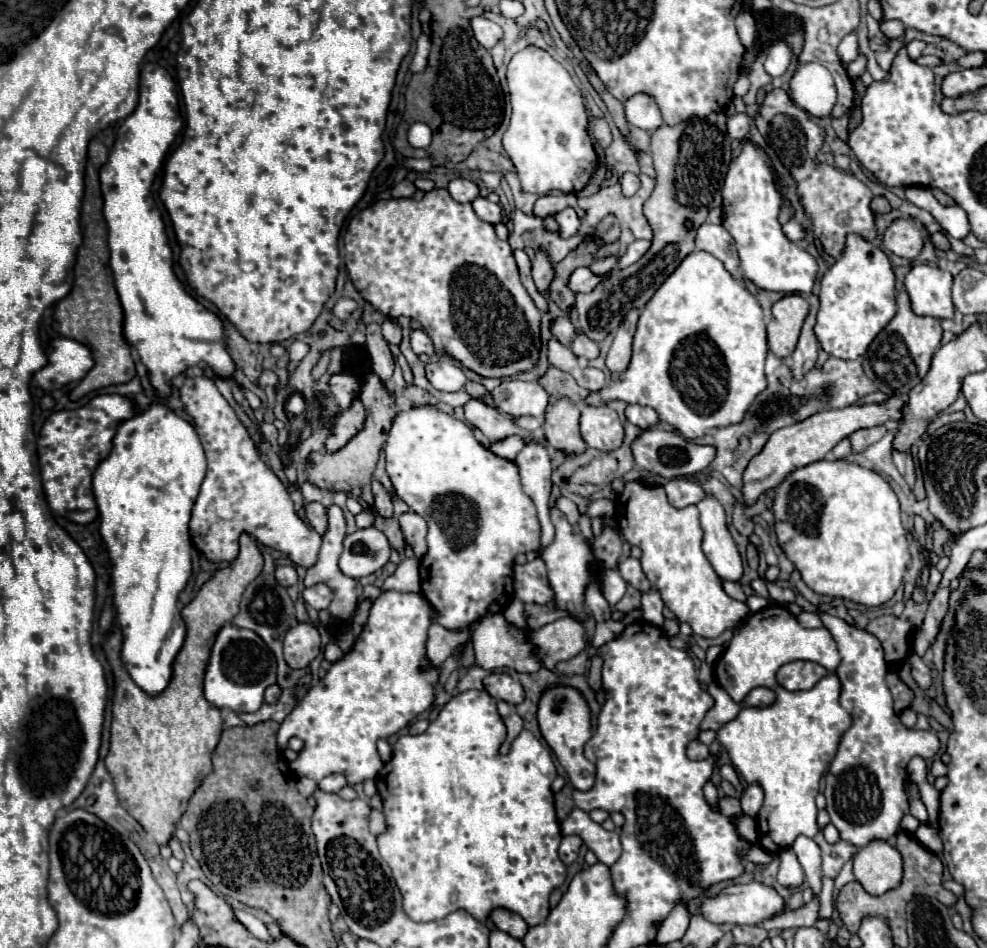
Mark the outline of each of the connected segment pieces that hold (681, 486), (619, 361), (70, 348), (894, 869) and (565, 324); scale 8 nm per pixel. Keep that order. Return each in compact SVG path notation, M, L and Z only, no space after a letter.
M670 479L664 485L664 491L668 495L670 505L676 509L696 505L706 497L706 493L702 491L702 487L696 481L686 481L686 479Z
M630 309L628 317L624 317L624 321L620 323L620 329L616 329L616 335L614 335L612 347L608 351L608 359L606 359L606 365L608 365L608 369L612 369L614 379L618 377L618 373L622 373L630 365L632 339L636 333L638 317L640 317L640 309Z
M58 337L50 345L48 365L37 371L34 379L44 391L51 393L72 381L80 381L92 365L92 351L86 345Z
M874 839L854 857L854 875L872 895L882 895L902 879L902 857L886 841Z
M558 317L552 323L552 333L556 335L556 339L564 345L570 345L574 341L574 323L568 317Z

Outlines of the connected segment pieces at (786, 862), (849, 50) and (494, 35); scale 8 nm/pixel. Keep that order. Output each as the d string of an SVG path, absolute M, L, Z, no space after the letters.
M790 847L780 853L780 869L778 869L778 883L782 887L798 889L798 859Z
M848 33L838 45L838 57L844 65L852 63L858 57L858 37L856 33Z
M472 17L470 27L472 27L472 33L474 33L476 41L486 49L492 49L502 37L502 29L486 17Z

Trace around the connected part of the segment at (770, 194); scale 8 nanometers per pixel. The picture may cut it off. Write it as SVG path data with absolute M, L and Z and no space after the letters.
M746 143L740 155L728 167L722 193L722 225L736 241L740 269L744 277L760 289L810 295L816 281L818 263L806 249L798 247L784 235L782 225L778 223L780 207L782 195L774 183L768 165L764 163L756 147L752 143Z

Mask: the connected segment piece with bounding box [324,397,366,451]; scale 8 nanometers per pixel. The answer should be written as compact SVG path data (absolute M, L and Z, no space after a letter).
M356 397L356 401L352 401L352 405L336 417L336 423L324 445L326 451L342 449L362 429L364 419L366 419L366 409L364 409L362 401Z

